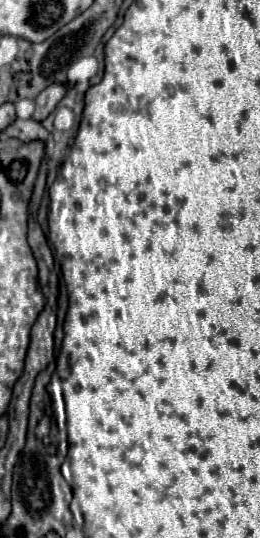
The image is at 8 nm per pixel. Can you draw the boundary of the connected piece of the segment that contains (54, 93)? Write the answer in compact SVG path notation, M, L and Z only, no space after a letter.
M53 82L51 86L47 86L47 88L35 98L37 108L35 108L33 118L39 120L39 122L45 120L47 114L49 114L51 110L55 110L55 106L57 106L59 100L65 96L65 92L67 92L67 82Z

